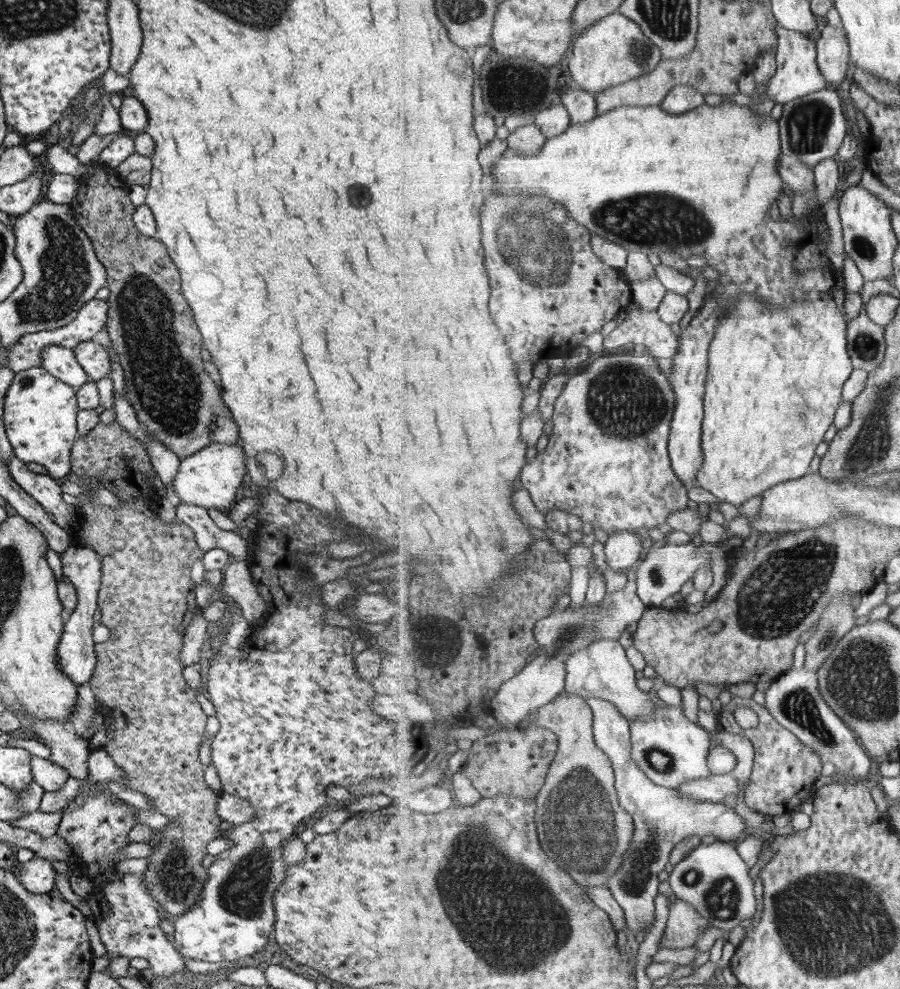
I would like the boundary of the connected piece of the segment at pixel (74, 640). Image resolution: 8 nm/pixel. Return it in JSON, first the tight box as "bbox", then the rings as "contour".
{"bbox":[55,541,100,686],"contour":[[[71,541],[71,544],[59,556],[62,576],[73,585],[77,600],[69,619],[62,624],[55,651],[56,664],[59,671],[73,682],[73,685],[79,686],[90,680],[96,663],[94,642],[91,639],[91,625],[94,624],[91,616],[97,608],[96,594],[100,585],[100,558],[88,546],[76,541]]]}

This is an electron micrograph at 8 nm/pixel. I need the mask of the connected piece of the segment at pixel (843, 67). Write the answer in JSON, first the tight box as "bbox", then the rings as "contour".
{"bbox":[818,24,850,82],"contour":[[[828,24],[819,31],[818,65],[825,75],[827,82],[843,82],[849,68],[850,42],[846,31],[841,28],[833,28]]]}

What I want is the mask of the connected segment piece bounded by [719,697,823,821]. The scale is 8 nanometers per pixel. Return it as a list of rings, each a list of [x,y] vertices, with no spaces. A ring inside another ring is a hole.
[[[732,698],[731,702],[723,706],[720,715],[720,728],[741,737],[747,737],[753,742],[756,751],[754,769],[750,776],[748,787],[744,791],[746,806],[757,813],[770,815],[783,821],[788,814],[793,814],[808,797],[814,796],[814,786],[817,778],[823,772],[823,761],[811,748],[803,742],[791,730],[777,722],[770,714],[766,706],[761,706],[753,698]],[[739,706],[755,708],[760,716],[760,727],[753,730],[743,730],[735,720],[735,710]]]

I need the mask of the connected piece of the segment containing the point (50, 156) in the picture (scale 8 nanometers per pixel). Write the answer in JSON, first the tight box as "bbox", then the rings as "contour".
{"bbox":[43,143,95,177],"contour":[[[57,143],[46,146],[43,160],[49,173],[70,174],[74,177],[92,173],[92,166],[95,165],[79,163],[72,151],[59,147]]]}

